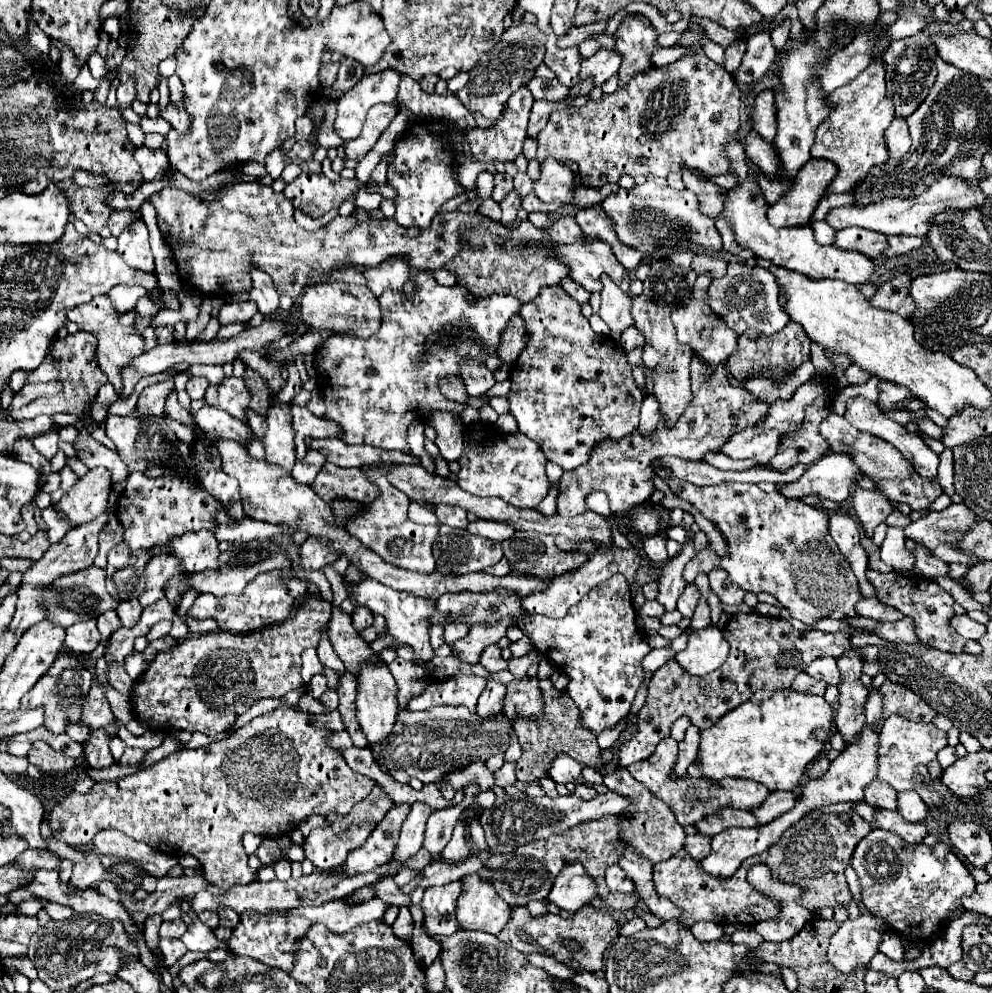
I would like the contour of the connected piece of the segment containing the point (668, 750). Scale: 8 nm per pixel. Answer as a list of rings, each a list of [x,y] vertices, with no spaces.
[[[665,737],[657,745],[657,749],[651,757],[633,763],[627,769],[637,781],[641,781],[647,789],[651,789],[651,793],[655,793],[655,797],[659,797],[663,803],[667,803],[667,807],[675,813],[675,819],[683,827],[695,825],[703,817],[715,815],[719,809],[725,809],[725,807],[753,811],[771,795],[771,791],[765,785],[759,785],[757,781],[743,781],[743,779],[711,781],[709,777],[697,777],[695,779],[689,775],[675,777],[675,773],[671,773],[671,765],[675,763],[675,753],[677,753],[677,741],[673,737]]]

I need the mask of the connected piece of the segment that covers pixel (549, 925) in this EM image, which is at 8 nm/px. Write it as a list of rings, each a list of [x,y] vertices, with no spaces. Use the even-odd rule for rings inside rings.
[[[585,905],[583,909],[579,909],[571,919],[563,919],[561,915],[553,915],[553,913],[545,913],[545,915],[537,917],[537,919],[533,919],[533,917],[529,917],[529,913],[527,913],[525,907],[519,907],[519,909],[515,909],[515,913],[511,915],[511,921],[509,921],[509,923],[503,927],[503,931],[497,935],[497,939],[503,941],[503,943],[507,943],[507,945],[511,945],[513,949],[517,949],[517,951],[521,951],[521,953],[525,953],[525,955],[527,955],[527,953],[533,953],[533,951],[537,953],[539,947],[545,947],[549,953],[555,953],[555,957],[557,957],[559,961],[575,959],[575,961],[579,961],[579,965],[581,965],[583,969],[587,969],[587,971],[599,971],[599,969],[601,969],[601,961],[603,961],[603,951],[605,951],[607,945],[617,937],[617,931],[619,931],[617,921],[615,921],[613,917],[609,917],[607,913],[603,913],[603,911],[595,909],[595,907],[591,907],[591,905]],[[519,931],[529,933],[529,935],[535,939],[535,945],[525,943],[525,941],[519,941],[519,937],[517,937]],[[565,939],[575,939],[575,941],[579,941],[581,947],[583,947],[583,951],[579,951],[579,953],[567,951],[565,945],[563,945]]]

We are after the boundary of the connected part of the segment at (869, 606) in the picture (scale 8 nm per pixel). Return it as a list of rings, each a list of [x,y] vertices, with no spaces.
[[[869,597],[869,599],[861,599],[857,605],[855,605],[857,613],[863,615],[863,617],[871,617],[871,619],[877,619],[877,621],[899,621],[903,617],[903,613],[899,613],[899,609],[891,609],[889,605],[883,605],[879,599],[875,597]]]

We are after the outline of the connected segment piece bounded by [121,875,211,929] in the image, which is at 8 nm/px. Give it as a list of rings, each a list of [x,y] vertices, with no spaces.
[[[185,875],[183,877],[165,877],[165,879],[159,879],[155,893],[147,895],[145,901],[135,903],[133,899],[125,897],[121,903],[125,905],[125,909],[129,911],[129,915],[137,923],[137,927],[143,929],[143,921],[145,921],[147,915],[163,913],[171,903],[183,901],[185,897],[191,897],[193,893],[205,891],[209,887],[211,887],[211,883],[207,883],[203,875],[195,875],[195,877],[185,877]]]

